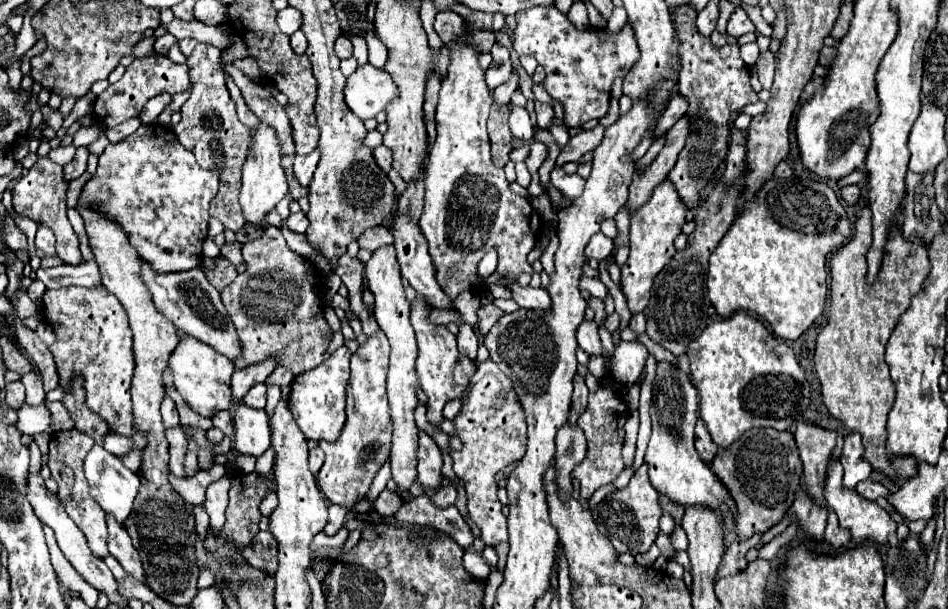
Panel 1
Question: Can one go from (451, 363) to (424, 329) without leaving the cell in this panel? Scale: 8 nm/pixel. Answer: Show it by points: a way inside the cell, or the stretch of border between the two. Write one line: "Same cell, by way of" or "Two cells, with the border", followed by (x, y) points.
Same cell, by way of (433, 343)

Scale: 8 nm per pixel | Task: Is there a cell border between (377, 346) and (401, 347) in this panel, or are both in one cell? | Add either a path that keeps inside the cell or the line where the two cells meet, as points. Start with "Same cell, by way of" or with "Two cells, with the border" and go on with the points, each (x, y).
Two cells, with the border (381, 329), (388, 337), (391, 348), (389, 372), (387, 375), (387, 395), (393, 427)

